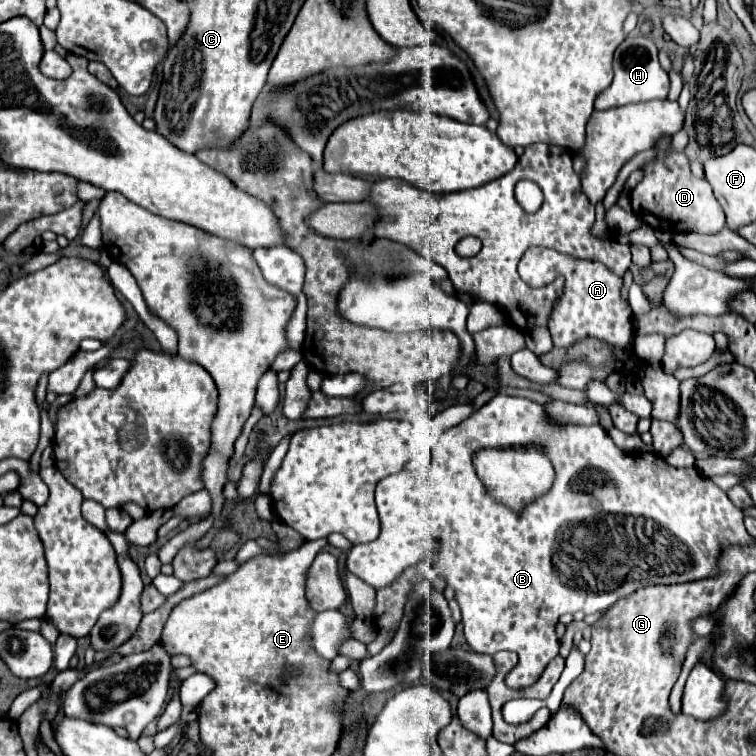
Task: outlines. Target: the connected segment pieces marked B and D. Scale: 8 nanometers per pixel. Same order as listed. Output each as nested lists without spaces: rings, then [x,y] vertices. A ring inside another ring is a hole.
[[[501,393],[495,395],[489,403],[485,403],[481,409],[477,409],[471,417],[467,417],[459,425],[447,429],[439,441],[441,443],[437,445],[437,449],[431,455],[431,465],[429,465],[427,473],[409,473],[407,469],[403,469],[403,471],[379,481],[377,491],[375,491],[375,501],[377,501],[377,511],[379,511],[379,519],[381,519],[381,533],[375,541],[351,547],[349,559],[347,559],[347,569],[349,569],[349,573],[357,575],[361,581],[369,583],[371,587],[383,589],[383,587],[389,587],[405,569],[415,567],[431,557],[435,575],[443,577],[447,581],[447,585],[455,591],[455,599],[457,599],[457,603],[461,607],[461,615],[463,615],[465,639],[467,639],[467,645],[471,647],[471,651],[483,655],[483,653],[497,653],[497,651],[509,649],[519,655],[519,663],[505,677],[505,683],[511,689],[525,689],[525,687],[535,685],[537,679],[541,677],[541,673],[545,671],[547,663],[559,653],[560,641],[555,630],[555,621],[563,613],[607,611],[609,607],[613,607],[613,603],[617,603],[617,599],[625,599],[625,597],[633,595],[637,589],[643,589],[647,585],[673,585],[673,583],[685,583],[685,581],[695,581],[701,577],[715,575],[717,573],[717,555],[725,545],[753,543],[751,535],[745,531],[741,509],[737,509],[729,501],[725,491],[721,491],[717,485],[713,485],[709,479],[705,479],[705,475],[697,467],[671,467],[657,453],[649,453],[649,451],[635,453],[635,455],[625,453],[609,439],[609,435],[603,427],[553,427],[553,423],[547,423],[545,413],[541,411],[541,405],[533,403],[529,399],[523,399],[523,397],[509,397],[509,395],[501,395]],[[509,445],[541,445],[545,451],[549,451],[553,465],[557,467],[557,479],[553,483],[551,493],[543,495],[541,499],[537,499],[537,503],[533,503],[533,507],[529,507],[521,513],[511,513],[507,507],[493,503],[493,499],[489,499],[483,483],[477,479],[473,465],[471,465],[473,451],[477,451],[481,447],[509,447]]]
[[[663,135],[661,139],[657,139],[655,151],[657,151],[655,159],[641,165],[643,179],[637,183],[637,187],[629,195],[633,213],[643,223],[647,223],[649,227],[659,229],[659,231],[677,233],[679,229],[683,229],[683,231],[703,233],[703,235],[719,233],[725,227],[723,209],[717,203],[709,183],[703,179],[697,179],[691,173],[689,157],[683,151],[671,149],[669,135]]]

